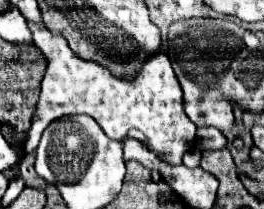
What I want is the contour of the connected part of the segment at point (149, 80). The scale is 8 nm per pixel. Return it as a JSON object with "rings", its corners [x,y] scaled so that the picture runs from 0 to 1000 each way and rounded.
{"rings":[[[106,105],[106,124],[121,144],[129,211],[152,230],[182,297],[182,325],[159,373],[159,440],[136,545],[121,565],[106,670],[91,689],[91,727],[136,718],[167,612],[197,574],[258,545],[333,545],[386,603],[409,651],[470,651],[492,622],[530,622],[598,766],[629,785],[689,785],[689,746],[742,699],[750,660],[742,593],[727,593],[727,574],[697,545],[689,421],[629,249],[598,249],[561,278],[508,392],[470,392],[432,373],[379,306],[295,278],[235,172],[205,172],[182,153],[182,134],[136,124],[121,105]]]}

